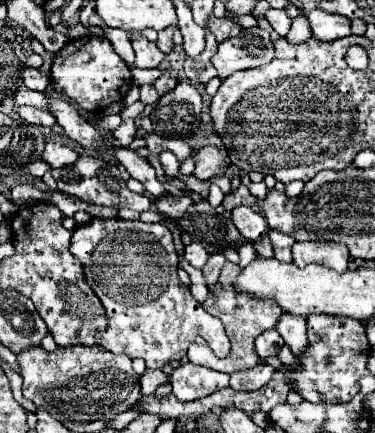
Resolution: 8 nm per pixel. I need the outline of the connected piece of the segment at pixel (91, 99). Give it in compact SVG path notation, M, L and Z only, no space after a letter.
M84 36L78 40L70 40L56 54L50 76L52 76L54 92L68 96L80 108L90 110L90 112L100 112L108 104L122 100L132 86L130 68L114 52L110 40L102 36Z

